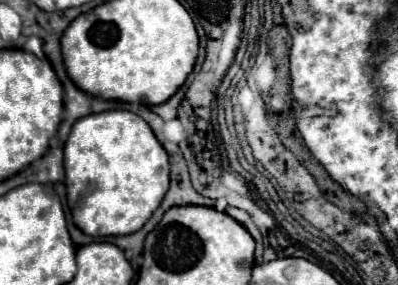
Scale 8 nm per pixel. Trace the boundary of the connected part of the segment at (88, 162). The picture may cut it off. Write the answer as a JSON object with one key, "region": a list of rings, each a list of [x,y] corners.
{"region":[[[113,109],[79,119],[65,143],[65,185],[73,223],[87,235],[129,235],[141,229],[169,189],[169,157],[151,127],[135,113]]]}

